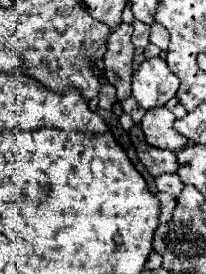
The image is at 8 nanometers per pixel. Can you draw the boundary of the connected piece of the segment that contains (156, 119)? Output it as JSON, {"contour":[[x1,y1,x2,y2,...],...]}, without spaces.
{"contour":[[156,107,146,111,146,115,140,121,140,127,150,145,178,153,188,145,188,139,184,139,184,135,174,131,172,127,174,121,176,117,166,107]]}

